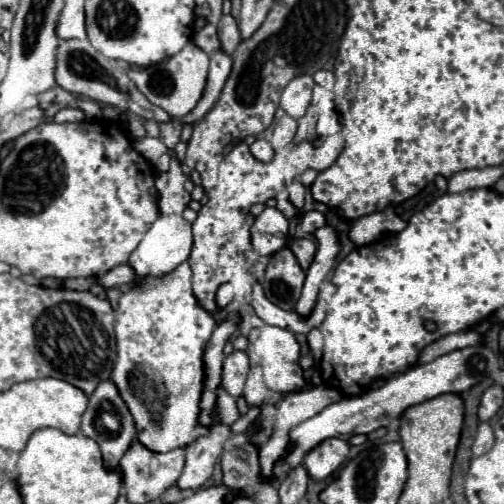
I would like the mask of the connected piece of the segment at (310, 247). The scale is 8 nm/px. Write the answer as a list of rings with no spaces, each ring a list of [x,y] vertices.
[[[293,239],[289,243],[289,247],[295,253],[295,257],[297,257],[299,265],[303,267],[303,271],[307,271],[307,267],[311,265],[311,259],[315,257],[315,249],[317,249],[315,243],[311,239]]]

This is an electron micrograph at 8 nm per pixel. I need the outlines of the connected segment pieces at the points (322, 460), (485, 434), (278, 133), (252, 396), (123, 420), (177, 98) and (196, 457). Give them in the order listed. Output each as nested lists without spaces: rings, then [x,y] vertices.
[[[327,439],[327,443],[321,443],[319,447],[315,447],[315,451],[309,451],[305,455],[303,467],[313,481],[325,481],[343,465],[347,453],[349,453],[347,441]]]
[[[481,423],[473,441],[473,455],[479,457],[493,447],[493,429],[489,423]]]
[[[283,115],[283,117],[275,123],[275,127],[273,127],[271,145],[273,145],[275,149],[279,149],[279,147],[287,147],[287,145],[293,141],[295,131],[297,131],[297,121],[291,119],[289,115]]]
[[[253,365],[253,369],[249,371],[249,377],[247,377],[247,383],[245,383],[245,389],[243,389],[243,397],[247,401],[249,407],[257,407],[263,403],[263,399],[267,397],[267,387],[263,383],[263,375],[259,371],[259,365]]]
[[[111,381],[99,383],[99,387],[95,389],[95,393],[89,397],[87,411],[83,413],[83,419],[81,419],[81,433],[85,437],[91,437],[101,447],[105,469],[117,469],[121,457],[135,443],[135,435],[137,433],[135,433],[133,417],[127,411],[127,405],[123,403],[117,387]]]
[[[189,41],[183,51],[179,51],[177,55],[149,65],[149,67],[141,67],[141,69],[131,69],[129,77],[133,79],[133,83],[137,85],[137,89],[157,107],[165,109],[171,117],[181,119],[185,117],[201,99],[201,93],[205,89],[207,83],[207,71],[209,71],[209,55],[199,49],[193,41]]]
[[[215,427],[211,435],[197,439],[191,447],[185,447],[185,467],[177,479],[179,489],[199,489],[213,473],[213,467],[219,459],[221,445],[229,437],[227,427]]]

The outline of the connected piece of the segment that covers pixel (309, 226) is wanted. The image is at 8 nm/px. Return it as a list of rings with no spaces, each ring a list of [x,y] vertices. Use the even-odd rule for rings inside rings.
[[[309,211],[301,219],[301,227],[305,233],[315,233],[315,229],[319,229],[323,225],[325,225],[325,215],[319,211]]]

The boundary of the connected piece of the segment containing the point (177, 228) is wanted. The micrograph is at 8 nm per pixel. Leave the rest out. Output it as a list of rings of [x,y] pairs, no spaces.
[[[161,215],[145,233],[139,247],[129,255],[127,265],[135,271],[135,285],[145,277],[165,277],[177,269],[183,261],[187,261],[189,251],[193,247],[191,223],[185,221],[181,215]]]

